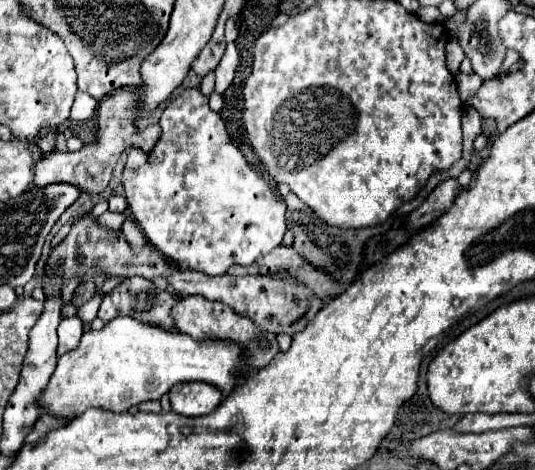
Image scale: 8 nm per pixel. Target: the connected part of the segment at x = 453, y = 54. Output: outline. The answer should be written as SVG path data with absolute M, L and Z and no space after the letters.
M449 40L447 46L445 46L445 50L447 50L447 68L451 72L459 72L459 64L465 58L461 44L457 40Z

